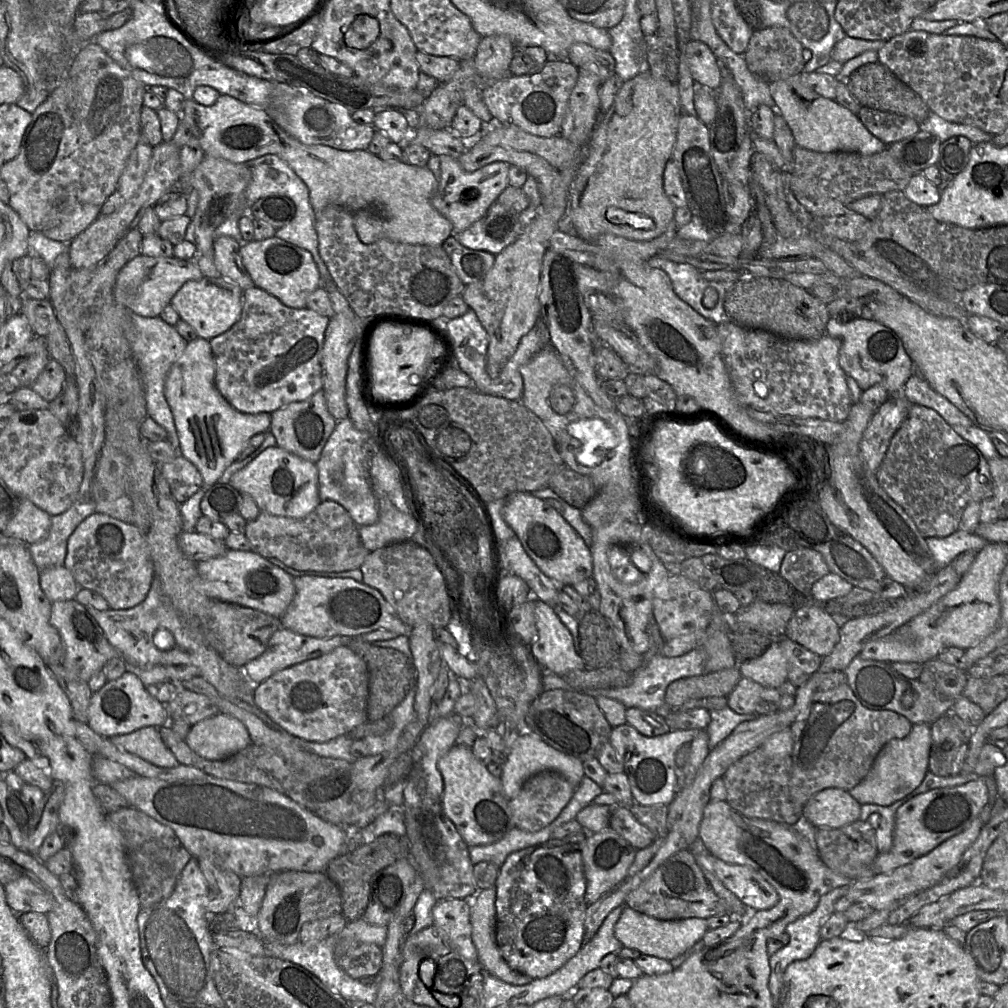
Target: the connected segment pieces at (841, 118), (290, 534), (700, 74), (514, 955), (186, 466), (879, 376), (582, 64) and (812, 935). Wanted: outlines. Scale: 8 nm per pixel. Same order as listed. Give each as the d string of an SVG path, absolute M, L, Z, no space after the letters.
M799 74L771 82L769 90L775 109L789 125L799 147L815 152L851 152L864 156L881 152L886 147L865 128L857 115L835 100L815 93L802 83Z
M332 500L320 504L303 518L271 515L261 511L255 520L247 521L244 535L252 551L264 558L276 558L300 571L342 572L360 569L370 553L361 542L359 527L349 512Z
M691 40L684 46L683 53L693 79L717 92L721 84L721 72L711 49L701 41Z
M581 831L562 839L550 839L511 853L499 869L496 889L496 942L507 964L534 979L544 978L568 962L585 943L584 920L586 878L582 850L589 832Z
M182 455L172 461L160 463L160 470L169 485L173 498L179 504L205 486L196 466Z
M830 316L826 334L838 344L841 368L863 391L880 385L887 389L889 397L901 394L906 382L914 374L914 363L906 353L901 339L893 330L874 319L859 317L842 321Z
M575 43L569 50L568 60L578 69L597 76L600 84L616 74L615 60L608 51L596 49L585 43Z
M842 886L826 893L811 913L786 926L785 933L789 935L789 943L769 957L768 986L775 1003L780 996L786 968L790 963L805 960L813 954L821 940L820 929L823 923L834 913L835 902L846 895L848 888L849 886Z

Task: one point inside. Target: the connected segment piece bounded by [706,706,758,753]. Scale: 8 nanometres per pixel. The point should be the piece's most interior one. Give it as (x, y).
(724, 721)

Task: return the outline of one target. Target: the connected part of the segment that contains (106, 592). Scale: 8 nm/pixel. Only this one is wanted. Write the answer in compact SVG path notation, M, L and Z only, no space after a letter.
M94 512L89 517L87 517L84 521L82 521L70 536L67 544L67 554L66 554L64 566L72 573L79 587L84 587L87 589L94 590L95 592L100 594L103 598L105 598L105 600L109 603L110 608L112 609L129 609L144 602L151 589L152 582L154 579L153 560L150 555L148 546L144 538L142 537L139 529L134 524L125 523L121 520L112 518L106 514L102 514L98 512Z

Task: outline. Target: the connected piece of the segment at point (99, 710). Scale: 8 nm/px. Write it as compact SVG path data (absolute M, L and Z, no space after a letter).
M126 671L120 678L107 681L101 689L92 694L87 724L97 734L112 737L129 734L144 727L164 727L167 716L165 704L147 692L136 674Z

